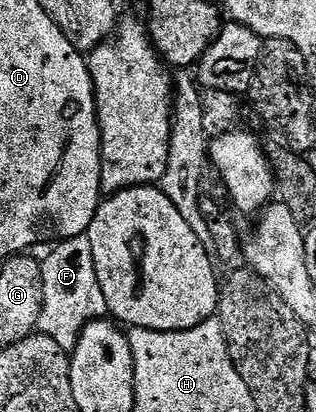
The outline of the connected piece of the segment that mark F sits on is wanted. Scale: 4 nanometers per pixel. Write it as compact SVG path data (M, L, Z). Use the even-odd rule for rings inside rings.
M87 234L71 237L58 241L56 246L45 258L40 261L42 278L42 304L41 312L38 314L36 331L51 340L56 341L57 346L65 351L72 351L79 342L84 327L91 322L100 321L108 315L107 305L102 283L99 283L96 276L96 266L93 264L92 248L94 241Z

